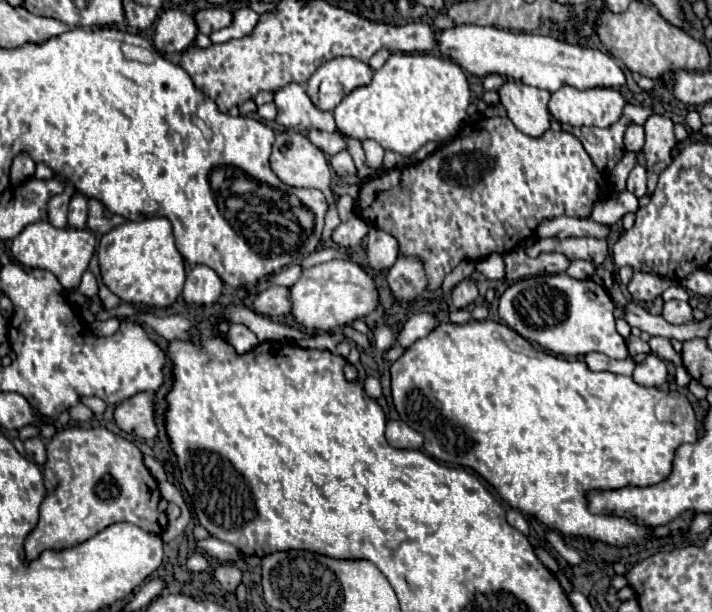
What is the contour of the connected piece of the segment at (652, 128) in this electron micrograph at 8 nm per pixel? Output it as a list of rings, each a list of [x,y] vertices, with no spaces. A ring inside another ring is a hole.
[[[650,116],[644,124],[646,130],[646,144],[644,144],[644,158],[648,170],[648,196],[654,192],[658,176],[666,170],[666,166],[674,160],[674,150],[678,140],[674,136],[674,122],[666,116]]]

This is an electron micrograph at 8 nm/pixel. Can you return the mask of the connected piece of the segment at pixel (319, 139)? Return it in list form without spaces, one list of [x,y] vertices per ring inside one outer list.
[[[310,128],[310,130],[306,132],[306,136],[308,136],[308,140],[310,140],[316,148],[320,148],[324,154],[330,154],[330,156],[346,148],[344,134],[342,134],[342,132],[330,134],[330,132],[322,132],[322,130]]]

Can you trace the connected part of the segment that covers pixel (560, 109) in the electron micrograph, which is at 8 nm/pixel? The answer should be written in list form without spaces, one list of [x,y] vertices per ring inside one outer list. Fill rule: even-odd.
[[[560,88],[550,98],[550,114],[572,126],[612,126],[622,114],[624,98],[614,88]]]

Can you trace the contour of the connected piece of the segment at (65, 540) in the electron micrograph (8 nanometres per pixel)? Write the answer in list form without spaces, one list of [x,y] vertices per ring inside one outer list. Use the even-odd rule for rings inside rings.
[[[96,426],[96,428],[68,428],[60,430],[54,434],[50,444],[46,446],[48,450],[48,460],[44,464],[44,484],[48,490],[48,496],[44,498],[40,506],[40,522],[32,530],[32,534],[26,538],[24,550],[26,550],[26,560],[36,558],[42,550],[52,548],[52,550],[62,550],[76,546],[80,542],[86,542],[100,530],[108,528],[114,522],[130,522],[150,534],[164,534],[168,526],[168,518],[164,512],[158,510],[160,504],[160,488],[156,478],[150,474],[150,470],[144,464],[144,454],[140,448],[108,430],[106,426]]]

